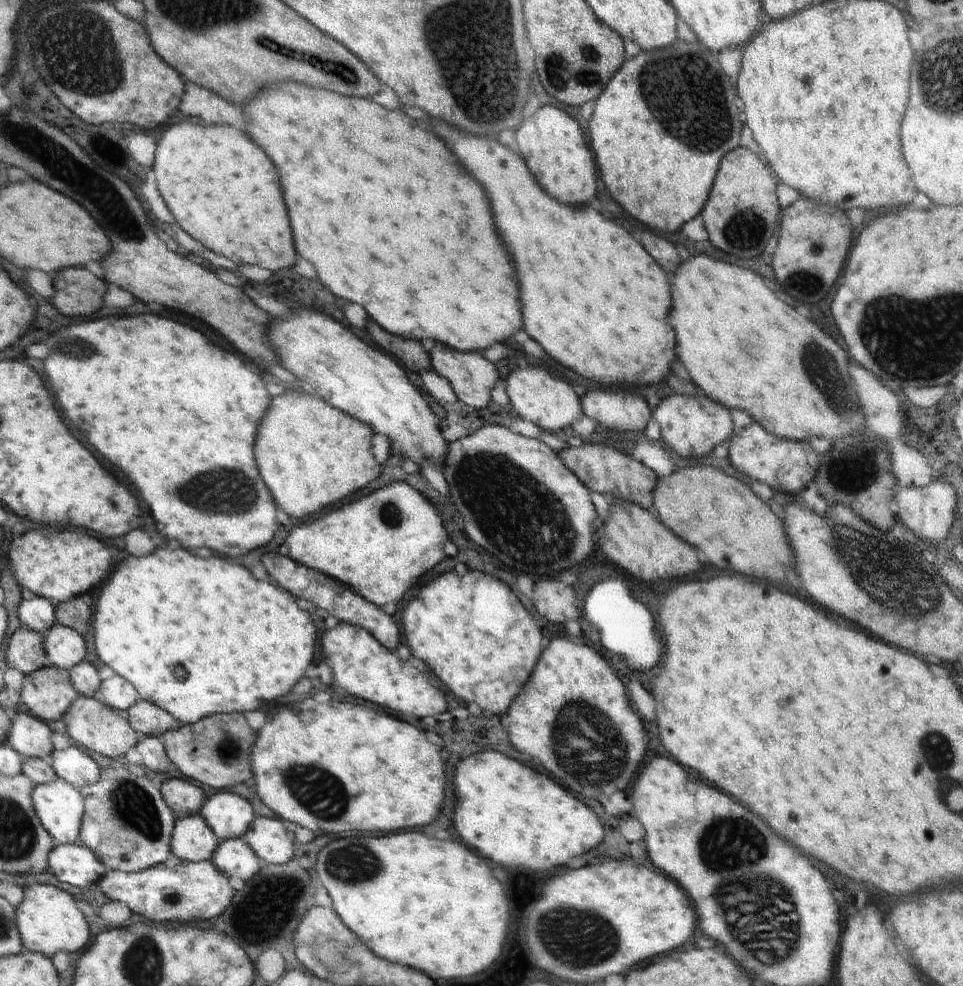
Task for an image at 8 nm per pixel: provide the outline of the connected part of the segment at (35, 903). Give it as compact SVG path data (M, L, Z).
M36 883L23 888L23 893L24 900L16 906L15 911L18 915L19 935L26 950L52 957L60 950L71 955L88 944L90 940L88 924L82 912L78 910L76 902L66 892L54 888L53 885Z

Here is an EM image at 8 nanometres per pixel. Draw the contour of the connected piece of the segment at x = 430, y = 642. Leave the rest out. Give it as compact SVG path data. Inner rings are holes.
M442 572L414 594L404 612L402 626L406 642L416 658L426 662L432 672L464 702L476 702L482 710L506 714L508 704L520 692L522 684L528 680L536 660L542 652L542 634L536 628L534 620L514 596L514 592L498 578L484 572L466 572L464 576L452 572Z

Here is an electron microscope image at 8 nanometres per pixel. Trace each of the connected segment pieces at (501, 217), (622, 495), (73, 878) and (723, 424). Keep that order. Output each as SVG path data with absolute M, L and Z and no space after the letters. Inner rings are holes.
M434 122L432 130L442 140L446 140L446 146L458 156L460 162L466 164L466 168L476 176L476 180L482 184L484 192L488 194L488 202L492 206L498 234L504 240L508 252L512 254L512 262L516 266L516 276L518 276L518 286L520 286L520 304L522 304L520 312L524 318L524 330L542 346L546 354L569 370L574 370L590 380L596 380L596 382L602 382L608 386L612 386L612 384L658 384L660 380L664 380L670 372L670 364L676 360L674 330L672 330L672 322L670 322L670 314L668 314L672 308L672 298L670 298L664 270L646 254L646 250L624 228L606 220L592 206L568 206L568 204L560 204L554 198L550 198L548 194L544 194L544 190L540 190L536 178L532 178L532 172L528 170L526 162L518 154L512 154L510 148L504 148L500 142L460 132L454 126L448 126L446 122Z
M585 444L578 447L568 447L566 450L557 452L558 458L572 470L574 474L593 492L603 494L613 500L624 500L624 502L634 502L644 510L653 511L652 492L658 482L657 474L636 462L632 455L628 456L612 446L604 444Z
M81 843L58 844L50 854L51 873L60 882L68 882L76 888L98 882L108 868L89 847Z
M670 394L664 402L658 404L653 410L653 419L660 426L662 440L671 448L675 458L702 457L714 450L717 445L729 441L734 432L735 414L714 402L708 396L684 396L683 394Z

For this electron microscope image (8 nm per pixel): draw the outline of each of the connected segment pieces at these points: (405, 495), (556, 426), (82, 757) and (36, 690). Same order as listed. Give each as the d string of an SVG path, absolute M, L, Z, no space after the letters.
M392 482L380 490L374 490L358 500L346 502L340 508L334 508L314 520L294 526L286 536L289 557L304 566L316 568L332 578L351 587L360 596L379 607L386 602L400 602L404 594L416 584L424 572L434 568L444 560L444 526L436 510L432 512L430 501L406 482Z
M523 363L519 369L508 374L506 392L512 408L522 420L528 420L546 432L562 432L567 426L572 426L583 414L579 396L574 393L572 386L562 378L552 376L548 370L538 366L528 366Z
M72 745L54 750L49 757L57 776L67 780L76 790L100 780L100 768L84 750Z
M53 665L38 669L32 674L24 675L23 685L19 693L29 712L42 721L63 718L80 695L71 682L70 672Z

